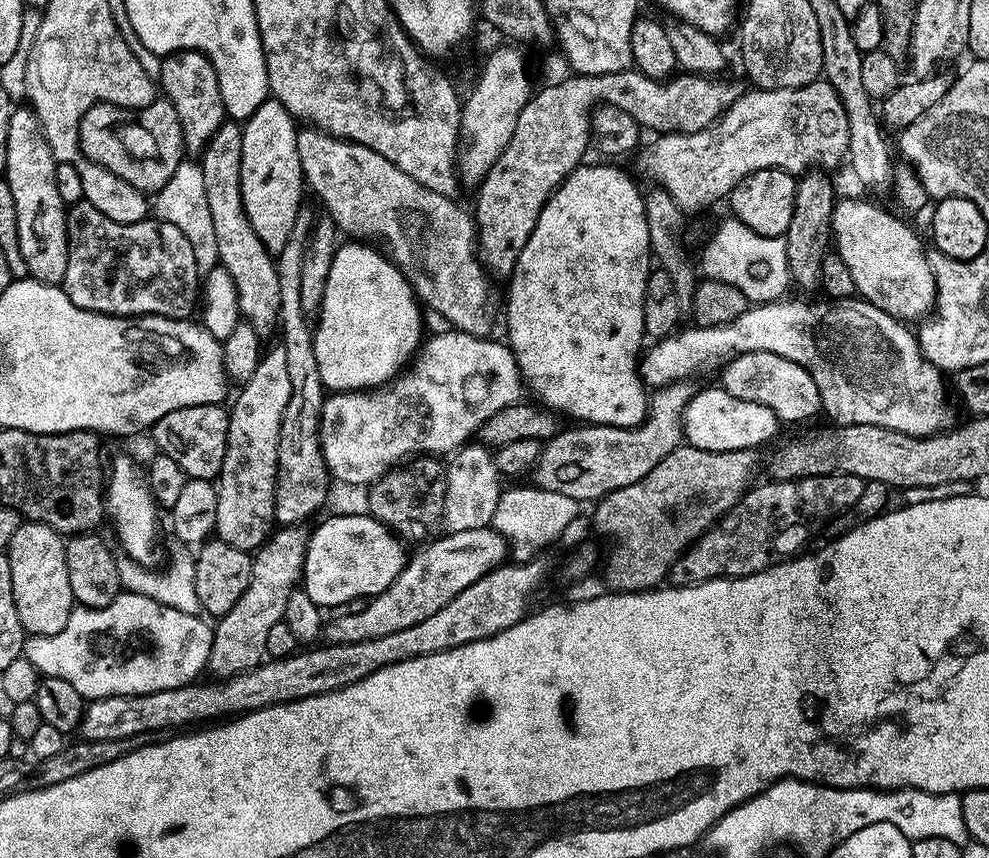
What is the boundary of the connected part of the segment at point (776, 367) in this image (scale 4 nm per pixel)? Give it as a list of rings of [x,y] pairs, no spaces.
[[[741,352],[731,357],[730,362],[723,365],[724,380],[722,386],[734,398],[742,398],[746,402],[758,402],[762,406],[770,406],[774,414],[782,422],[788,420],[808,420],[815,412],[821,411],[818,386],[814,386],[814,378],[802,366],[769,352]]]

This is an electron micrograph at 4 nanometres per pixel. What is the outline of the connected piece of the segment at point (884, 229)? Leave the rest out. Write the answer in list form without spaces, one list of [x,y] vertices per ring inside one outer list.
[[[837,199],[836,209],[832,211],[832,235],[834,252],[841,256],[854,278],[856,292],[874,306],[881,308],[901,322],[919,321],[927,317],[936,307],[936,283],[932,267],[928,261],[928,252],[916,232],[899,215],[891,216],[884,208],[871,204],[868,200]]]

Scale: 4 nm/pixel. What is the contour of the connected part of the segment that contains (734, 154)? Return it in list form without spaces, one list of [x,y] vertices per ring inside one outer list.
[[[821,78],[810,82],[801,88],[783,88],[782,90],[766,90],[765,88],[756,88],[755,90],[745,91],[734,102],[734,106],[730,106],[725,112],[718,117],[715,124],[711,124],[709,128],[703,128],[692,134],[682,134],[681,132],[670,132],[660,134],[655,137],[653,144],[645,143],[639,149],[640,157],[636,160],[636,168],[645,176],[646,179],[652,180],[653,185],[662,187],[667,190],[674,198],[674,202],[678,202],[678,206],[684,209],[685,213],[692,214],[698,208],[704,207],[706,204],[712,204],[715,200],[723,201],[725,197],[732,191],[732,187],[738,182],[742,182],[742,178],[746,178],[752,172],[758,170],[766,170],[767,168],[781,168],[784,172],[793,174],[803,174],[809,171],[810,166],[819,166],[824,170],[833,170],[840,164],[840,159],[845,159],[846,149],[848,147],[848,115],[842,106],[842,102],[838,98],[838,94],[834,90],[834,86],[830,86],[827,80]]]

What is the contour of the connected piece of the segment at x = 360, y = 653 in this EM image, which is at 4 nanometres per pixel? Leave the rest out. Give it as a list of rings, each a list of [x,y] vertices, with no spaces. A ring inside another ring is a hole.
[[[540,558],[516,562],[520,564],[512,563],[501,564],[490,574],[478,578],[474,586],[466,586],[466,590],[462,590],[458,598],[446,602],[446,606],[442,606],[438,614],[422,618],[418,626],[406,626],[406,630],[394,630],[394,634],[382,634],[382,638],[353,644],[325,643],[324,648],[308,646],[280,659],[265,659],[257,668],[251,668],[237,676],[212,682],[216,684],[193,682],[174,690],[158,690],[154,694],[111,696],[87,701],[78,729],[79,735],[85,740],[106,742],[110,738],[130,738],[147,732],[180,730],[183,729],[180,728],[183,724],[196,726],[201,722],[235,718],[246,712],[256,712],[260,708],[292,704],[302,698],[345,688],[374,674],[374,670],[382,670],[382,666],[390,666],[394,662],[406,662],[410,658],[497,636],[502,630],[514,626],[529,615],[533,607],[532,595],[543,586],[544,575],[548,572]]]

